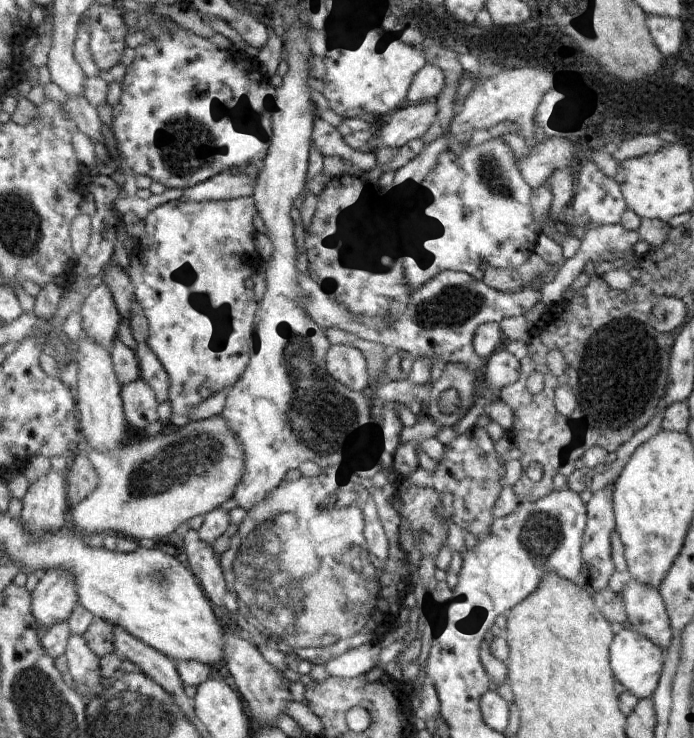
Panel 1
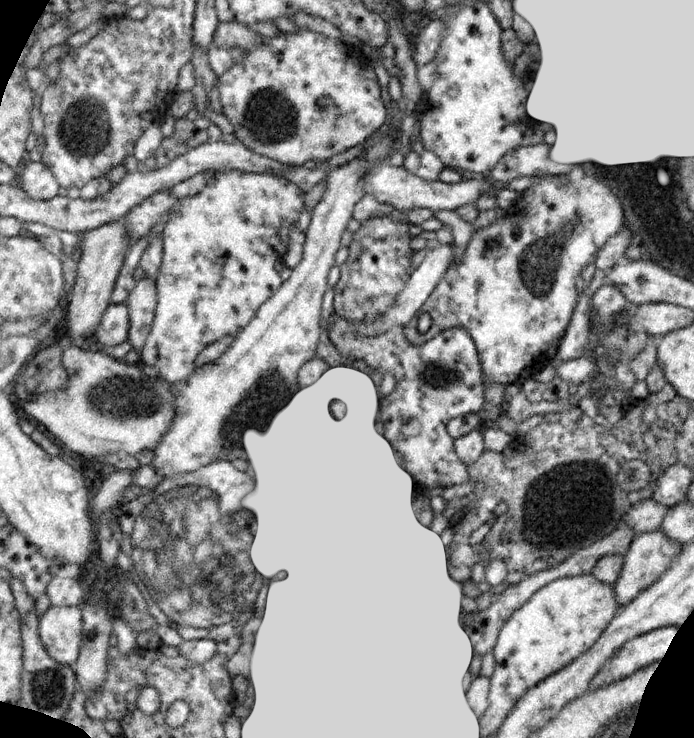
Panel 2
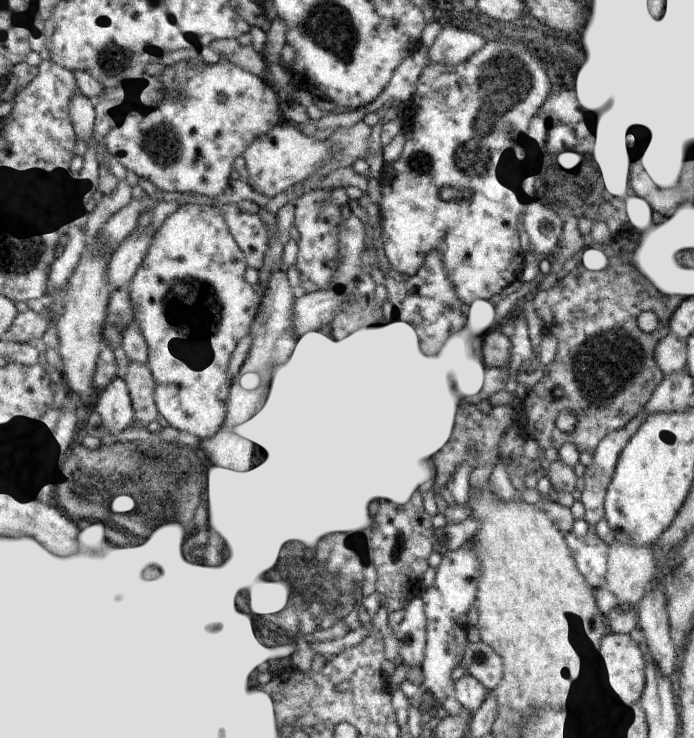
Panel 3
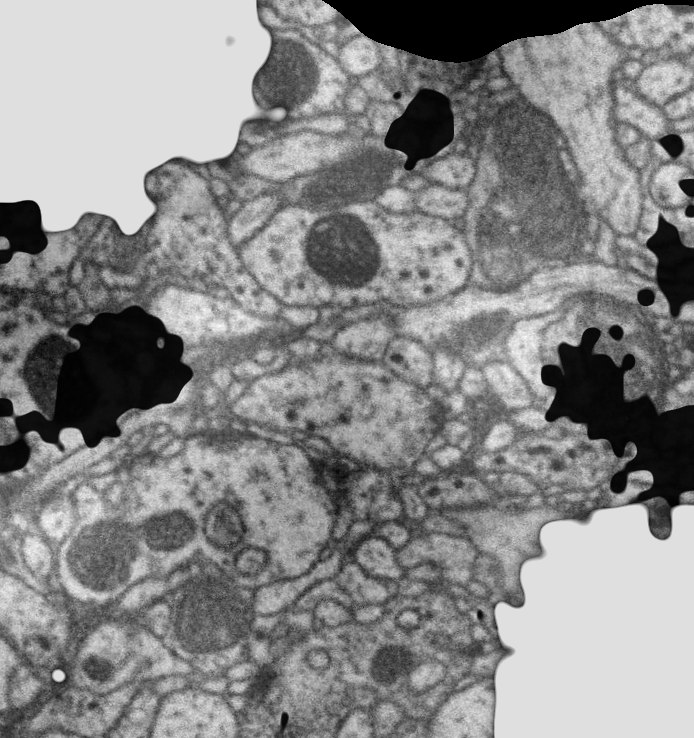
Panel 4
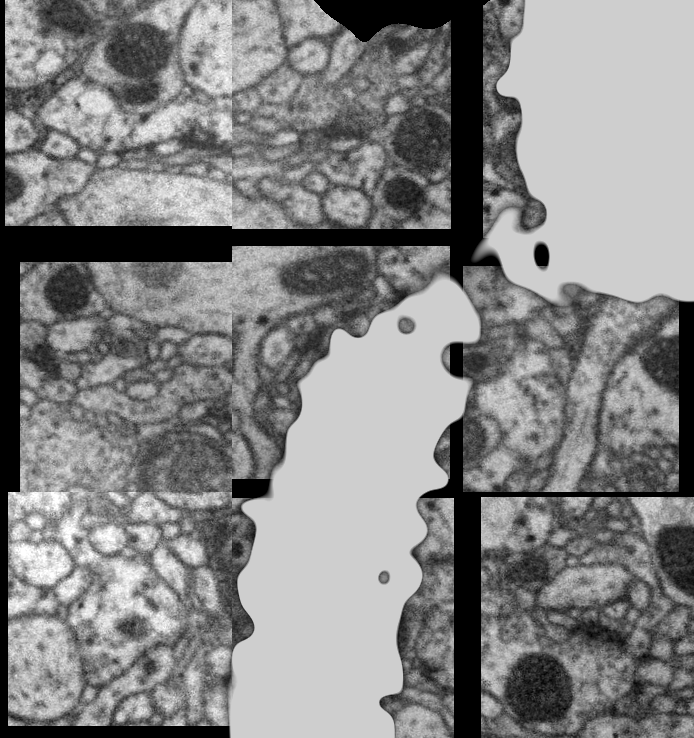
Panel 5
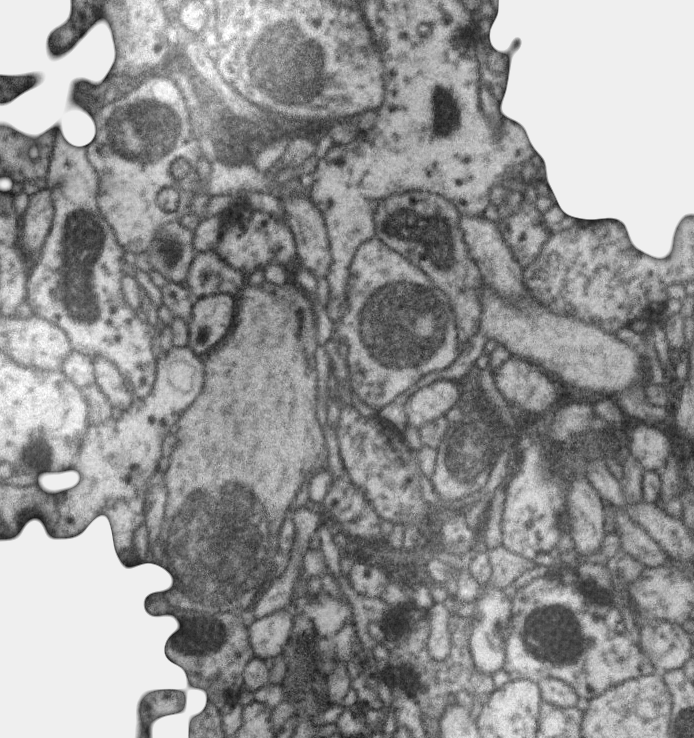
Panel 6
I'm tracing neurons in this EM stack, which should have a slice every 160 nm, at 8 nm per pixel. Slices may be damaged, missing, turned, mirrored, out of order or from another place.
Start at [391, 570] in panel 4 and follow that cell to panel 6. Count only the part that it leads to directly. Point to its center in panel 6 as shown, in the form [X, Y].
[213, 316]

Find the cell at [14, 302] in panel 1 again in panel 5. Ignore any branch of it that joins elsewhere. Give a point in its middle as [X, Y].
[419, 732]

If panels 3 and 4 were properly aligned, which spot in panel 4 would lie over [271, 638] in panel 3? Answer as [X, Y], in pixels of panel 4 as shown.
[671, 338]

